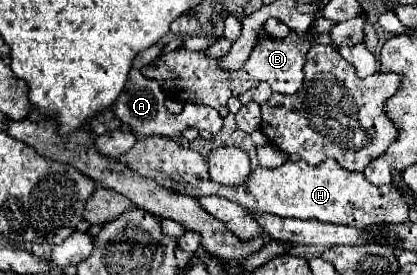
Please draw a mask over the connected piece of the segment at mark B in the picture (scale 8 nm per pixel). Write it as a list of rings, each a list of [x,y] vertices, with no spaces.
[[[290,33],[284,39],[274,39],[274,37],[264,37],[258,47],[252,49],[248,61],[244,67],[236,73],[222,71],[216,63],[218,59],[206,57],[200,51],[188,51],[188,49],[176,49],[172,53],[166,53],[160,57],[160,61],[144,67],[144,75],[150,79],[156,79],[166,93],[168,99],[176,99],[182,103],[202,103],[208,107],[214,107],[222,117],[228,115],[226,101],[230,97],[238,97],[248,89],[258,87],[258,83],[268,83],[272,91],[282,93],[282,95],[292,95],[300,91],[302,81],[304,81],[304,63],[306,63],[306,51],[314,43],[302,41],[298,33]]]

